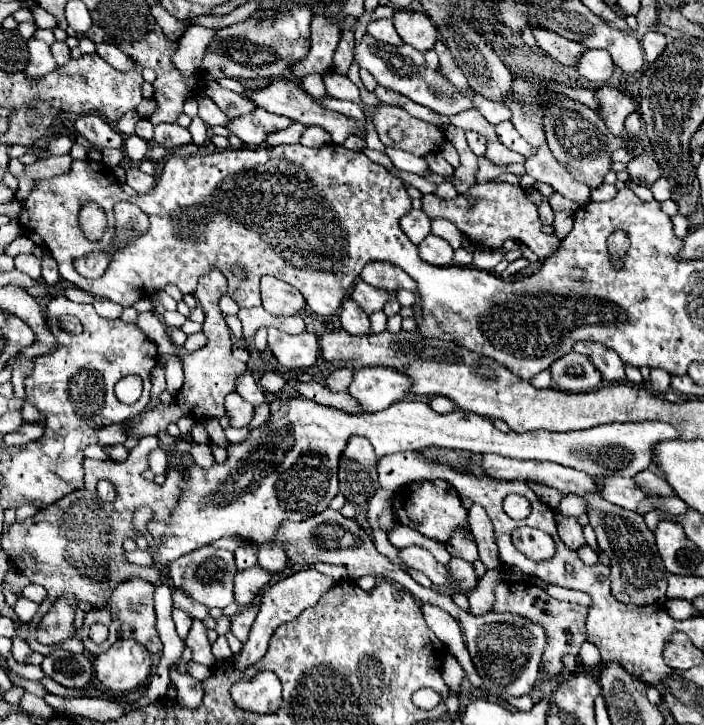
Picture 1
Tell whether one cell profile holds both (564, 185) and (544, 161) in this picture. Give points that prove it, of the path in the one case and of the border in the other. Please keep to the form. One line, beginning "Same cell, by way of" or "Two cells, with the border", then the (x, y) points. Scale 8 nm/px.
Same cell, by way of (551, 175)

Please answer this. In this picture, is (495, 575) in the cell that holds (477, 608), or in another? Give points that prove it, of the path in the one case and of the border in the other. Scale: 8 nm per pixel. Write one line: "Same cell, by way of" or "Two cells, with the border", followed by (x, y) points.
Same cell, by way of (484, 592)

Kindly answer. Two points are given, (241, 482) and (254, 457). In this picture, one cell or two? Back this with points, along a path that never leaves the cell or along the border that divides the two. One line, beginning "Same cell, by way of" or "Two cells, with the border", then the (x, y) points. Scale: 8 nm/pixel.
Same cell, by way of (244, 479)

